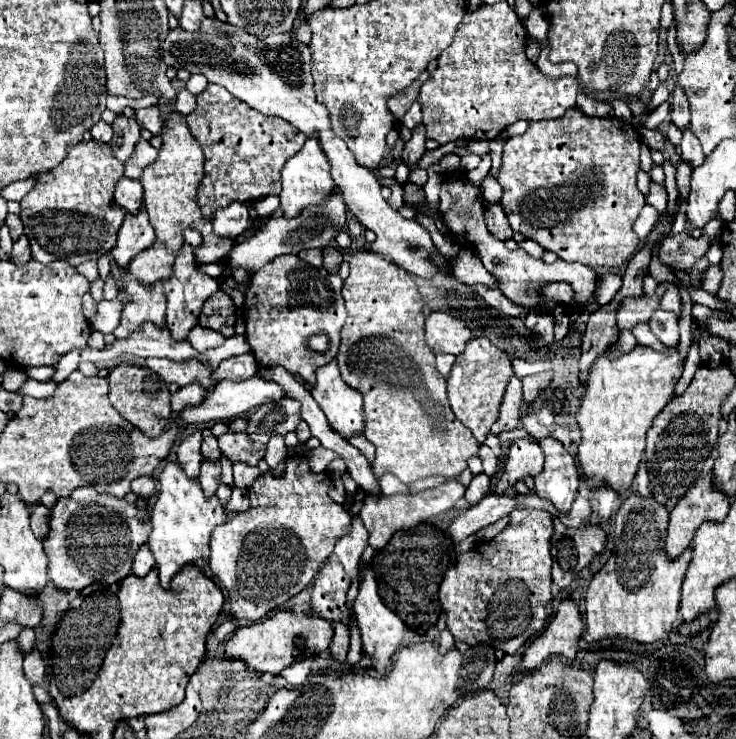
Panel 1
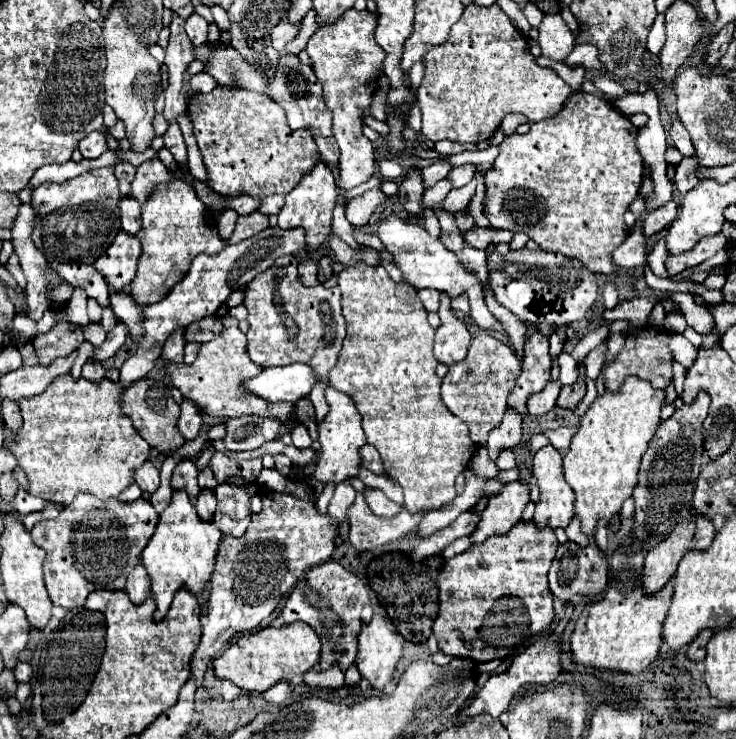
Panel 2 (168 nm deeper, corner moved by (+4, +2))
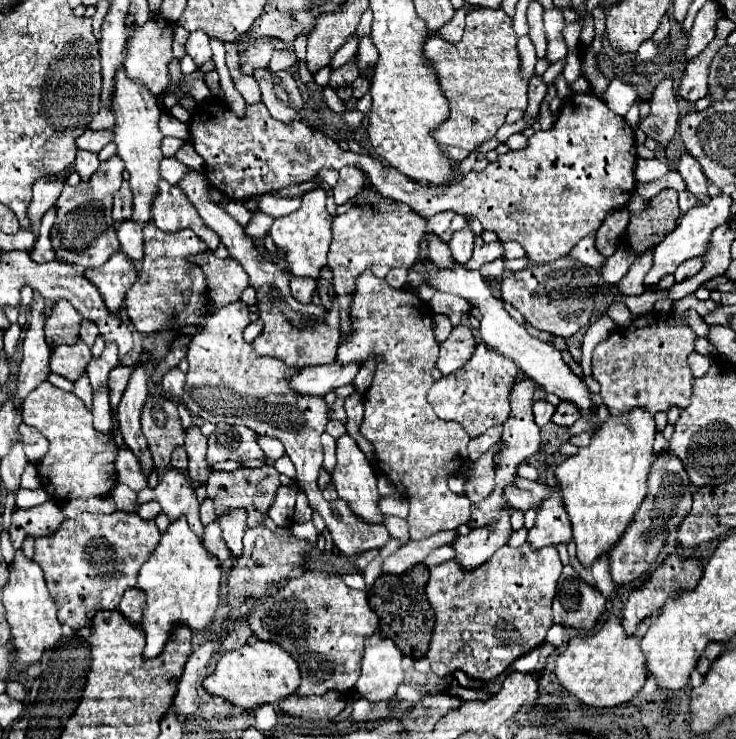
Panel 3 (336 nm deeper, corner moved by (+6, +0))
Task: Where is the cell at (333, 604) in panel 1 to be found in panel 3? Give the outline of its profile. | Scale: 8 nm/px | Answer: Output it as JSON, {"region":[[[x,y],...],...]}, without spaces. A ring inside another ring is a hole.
{"region":[[[304,572],[300,578],[290,580],[278,592],[260,600],[254,610],[246,618],[248,628],[258,640],[270,640],[278,644],[282,650],[294,656],[300,666],[302,682],[298,688],[298,696],[312,696],[312,694],[326,694],[328,690],[336,690],[340,694],[348,694],[360,676],[360,660],[364,656],[364,640],[372,636],[378,628],[378,616],[368,606],[366,592],[358,592],[348,588],[340,576],[326,574],[326,572]]]}

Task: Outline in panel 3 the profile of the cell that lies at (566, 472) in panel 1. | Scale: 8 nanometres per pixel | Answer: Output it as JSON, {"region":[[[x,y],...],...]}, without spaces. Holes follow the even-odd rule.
{"region":[[[546,468],[542,472],[542,480],[552,486],[552,494],[550,498],[546,498],[542,502],[542,506],[538,508],[538,518],[534,528],[530,528],[528,532],[528,544],[534,550],[540,550],[544,546],[558,546],[558,544],[568,544],[572,540],[572,528],[566,516],[566,510],[562,508],[562,500],[558,496],[558,488],[556,488],[556,480],[550,468]]]}

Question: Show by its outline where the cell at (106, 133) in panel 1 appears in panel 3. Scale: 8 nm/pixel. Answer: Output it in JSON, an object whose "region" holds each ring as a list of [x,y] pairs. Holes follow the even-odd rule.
{"region":[[[78,150],[78,156],[76,156],[76,162],[74,162],[74,168],[76,172],[80,174],[80,180],[82,182],[88,182],[90,176],[98,170],[98,156],[94,152],[86,152],[86,150]]]}

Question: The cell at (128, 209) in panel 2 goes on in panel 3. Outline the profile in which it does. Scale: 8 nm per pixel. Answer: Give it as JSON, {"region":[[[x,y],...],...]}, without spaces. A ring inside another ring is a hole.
{"region":[[[126,220],[118,228],[118,240],[120,250],[132,260],[140,262],[144,256],[144,240],[142,240],[142,224],[134,224],[132,220]]]}

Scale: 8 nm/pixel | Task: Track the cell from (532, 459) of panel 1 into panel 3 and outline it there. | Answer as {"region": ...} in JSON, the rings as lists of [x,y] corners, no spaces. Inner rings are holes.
{"region":[[[502,512],[498,522],[478,530],[470,530],[468,536],[454,540],[454,560],[458,560],[458,566],[464,572],[472,572],[474,568],[488,562],[498,548],[508,544],[510,534],[510,512]]]}

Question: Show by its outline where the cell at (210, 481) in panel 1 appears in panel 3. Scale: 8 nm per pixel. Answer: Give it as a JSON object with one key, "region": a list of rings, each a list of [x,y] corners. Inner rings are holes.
{"region":[[[212,522],[208,526],[204,526],[204,548],[218,558],[220,566],[226,568],[228,566],[228,560],[230,560],[230,550],[222,538],[222,530],[218,526],[218,522]]]}

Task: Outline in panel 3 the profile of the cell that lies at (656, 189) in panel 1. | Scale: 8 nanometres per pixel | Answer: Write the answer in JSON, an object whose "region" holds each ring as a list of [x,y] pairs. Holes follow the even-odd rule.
{"region":[[[652,250],[644,252],[642,256],[636,258],[636,262],[630,266],[628,274],[616,284],[616,288],[618,288],[620,294],[636,294],[638,296],[638,294],[644,292],[642,280],[646,276],[646,272],[650,270],[650,260],[652,260]]]}

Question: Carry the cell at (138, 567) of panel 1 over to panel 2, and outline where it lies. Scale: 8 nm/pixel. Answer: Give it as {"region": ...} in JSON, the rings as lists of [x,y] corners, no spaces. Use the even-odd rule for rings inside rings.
{"region":[[[138,562],[134,566],[134,570],[128,574],[124,590],[128,592],[128,596],[134,604],[142,604],[144,598],[150,594],[150,578],[148,578],[148,572],[142,562]]]}

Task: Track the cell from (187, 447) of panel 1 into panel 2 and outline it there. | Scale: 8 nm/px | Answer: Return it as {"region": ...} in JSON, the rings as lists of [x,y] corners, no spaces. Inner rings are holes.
{"region":[[[180,460],[178,466],[174,468],[174,474],[172,474],[172,488],[174,490],[186,490],[188,496],[192,500],[196,500],[196,494],[198,494],[198,468],[196,468],[196,460]]]}

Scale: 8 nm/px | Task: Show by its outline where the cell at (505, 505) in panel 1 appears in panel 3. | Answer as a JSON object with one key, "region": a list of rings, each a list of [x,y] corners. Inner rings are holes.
{"region":[[[438,532],[426,540],[420,542],[408,542],[406,546],[398,548],[394,554],[390,554],[384,562],[382,562],[382,572],[386,574],[402,574],[406,570],[410,570],[412,566],[420,564],[432,550],[454,542],[456,532]]]}

